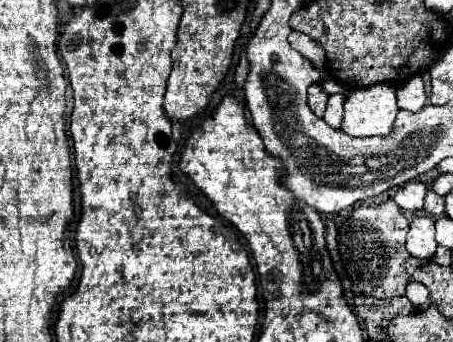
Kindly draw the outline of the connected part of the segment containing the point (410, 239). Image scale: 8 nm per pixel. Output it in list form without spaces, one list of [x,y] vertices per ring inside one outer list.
[[[429,216],[413,218],[409,234],[407,234],[407,250],[411,256],[427,260],[435,254],[437,242],[435,242],[435,220]]]

